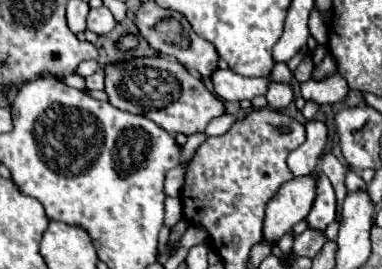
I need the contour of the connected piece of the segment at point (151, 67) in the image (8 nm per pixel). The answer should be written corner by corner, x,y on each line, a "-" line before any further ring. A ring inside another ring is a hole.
134,57
122,63
106,63
104,73
108,103
132,115
144,115
168,133
192,135
204,131
214,117
224,113
222,101
206,89
202,79
172,57

